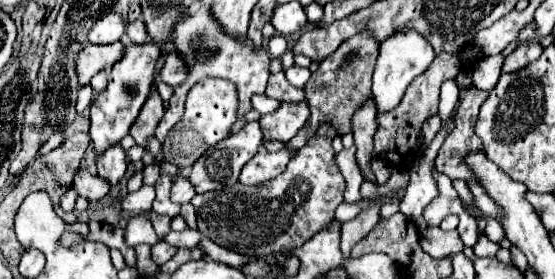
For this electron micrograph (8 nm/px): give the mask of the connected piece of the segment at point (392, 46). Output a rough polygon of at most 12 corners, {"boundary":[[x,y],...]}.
{"boundary":[[419,32],[385,40],[373,72],[377,112],[399,106],[435,58]]}

